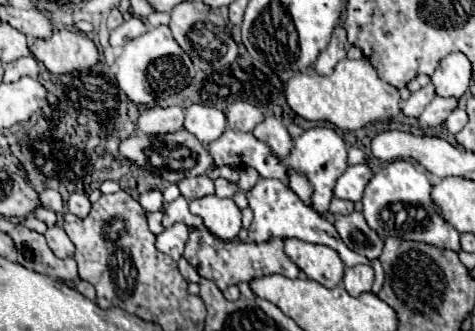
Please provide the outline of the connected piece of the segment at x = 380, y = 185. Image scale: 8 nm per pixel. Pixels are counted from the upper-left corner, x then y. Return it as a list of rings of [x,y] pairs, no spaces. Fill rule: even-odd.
[[[393,160],[383,170],[379,170],[365,188],[363,194],[363,216],[367,224],[381,236],[381,238],[401,238],[401,240],[415,240],[423,244],[433,244],[441,250],[459,252],[459,232],[443,218],[441,210],[431,198],[431,182],[423,172],[419,172],[407,160]]]

